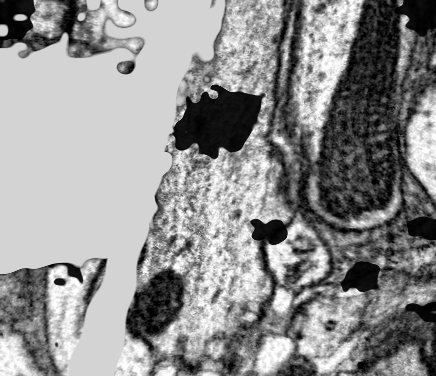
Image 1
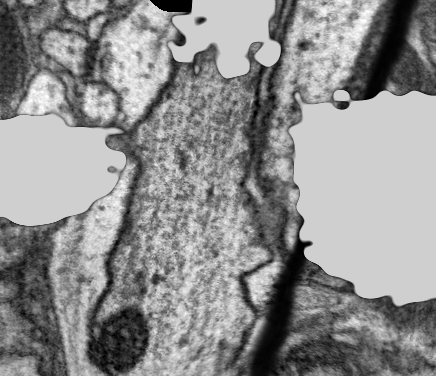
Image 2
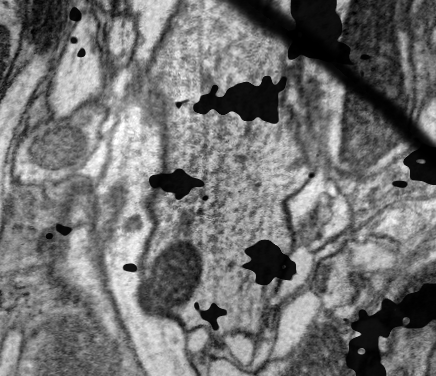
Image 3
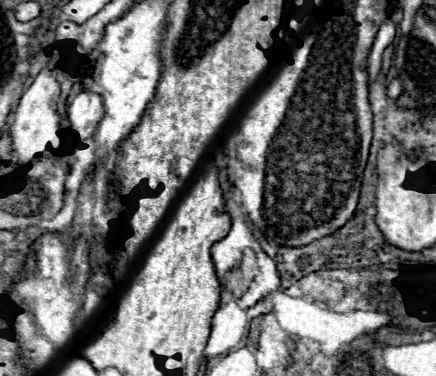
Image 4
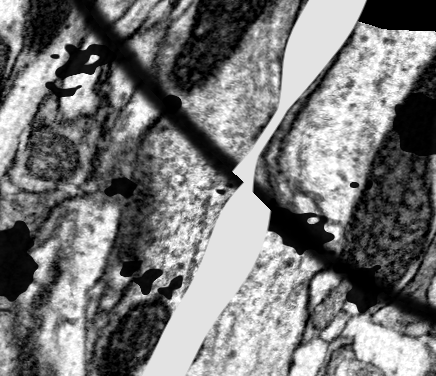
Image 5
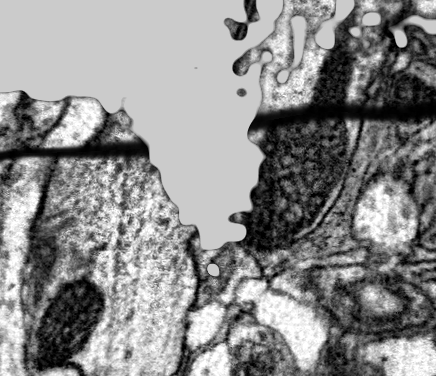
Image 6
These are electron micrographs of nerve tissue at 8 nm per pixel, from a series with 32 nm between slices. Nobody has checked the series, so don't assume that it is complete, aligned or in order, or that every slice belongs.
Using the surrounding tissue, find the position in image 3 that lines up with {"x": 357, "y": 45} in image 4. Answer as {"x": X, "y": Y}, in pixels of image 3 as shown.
{"x": 396, "y": 3}

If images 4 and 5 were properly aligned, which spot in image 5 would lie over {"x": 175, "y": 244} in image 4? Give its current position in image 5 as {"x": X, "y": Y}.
{"x": 278, "y": 276}

